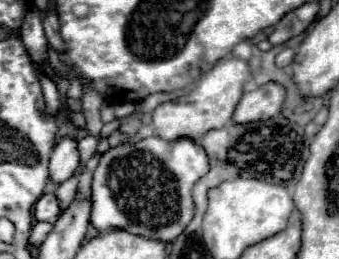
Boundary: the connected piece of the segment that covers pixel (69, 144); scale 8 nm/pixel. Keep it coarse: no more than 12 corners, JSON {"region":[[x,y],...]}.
{"region":[[63,137],[53,147],[49,173],[55,183],[79,165],[77,139]]}

